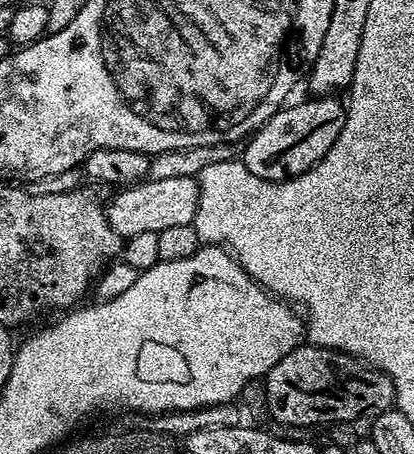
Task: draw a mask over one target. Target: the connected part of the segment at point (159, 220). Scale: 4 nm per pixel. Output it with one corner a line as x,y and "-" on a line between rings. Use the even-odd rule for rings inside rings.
171,176
142,180
136,186
127,186
116,191
113,199
108,199
105,215
121,239
136,236
139,232
155,232
163,228
175,228
178,224
192,222
199,204
199,188
196,178

